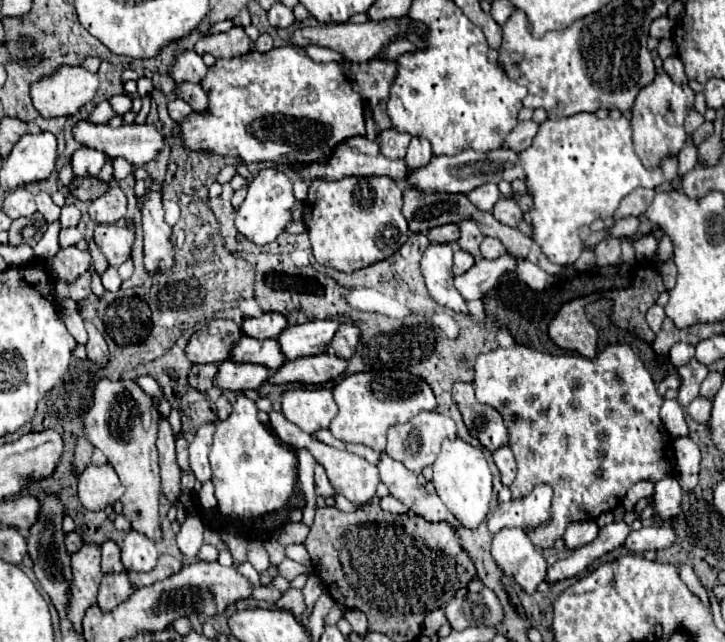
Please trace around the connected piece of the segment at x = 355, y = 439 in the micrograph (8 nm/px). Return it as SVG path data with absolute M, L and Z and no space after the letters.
M410 371L400 381L392 381L376 373L354 373L350 377L344 377L336 387L334 387L334 401L338 405L338 415L330 423L332 435L340 441L366 445L380 453L386 447L388 427L406 423L420 411L436 409L436 397L430 385L418 375L412 375Z

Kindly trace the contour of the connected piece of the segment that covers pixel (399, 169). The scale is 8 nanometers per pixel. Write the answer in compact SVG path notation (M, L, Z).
M352 137L346 139L344 143L340 143L340 147L336 147L336 155L332 155L332 159L328 159L328 163L312 163L312 167L300 167L300 171L296 171L304 181L312 181L312 179L344 179L344 177L370 177L370 175L386 175L394 181L404 181L408 175L408 167L404 161L392 161L388 157L384 157L380 153L380 149L376 147L376 141L368 139L368 137Z

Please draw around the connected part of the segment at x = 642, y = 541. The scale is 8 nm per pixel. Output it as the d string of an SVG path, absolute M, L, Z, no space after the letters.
M642 527L638 531L630 531L624 541L624 547L630 553L644 553L644 551L658 551L670 547L676 541L676 531L672 527Z

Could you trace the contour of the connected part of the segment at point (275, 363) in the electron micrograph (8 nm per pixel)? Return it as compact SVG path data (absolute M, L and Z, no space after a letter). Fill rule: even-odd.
M246 335L232 347L232 359L236 363L264 363L270 371L280 369L286 361L276 339L254 339Z

